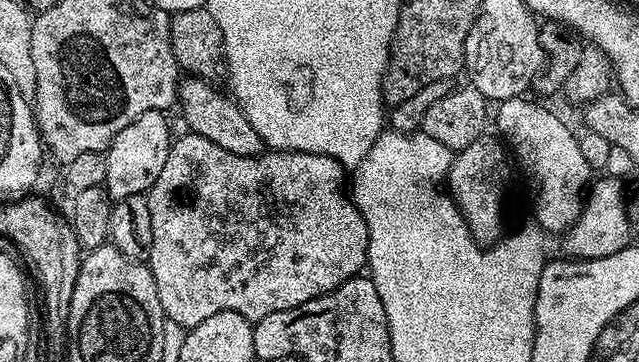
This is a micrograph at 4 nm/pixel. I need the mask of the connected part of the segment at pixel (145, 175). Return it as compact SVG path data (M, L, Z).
M160 109L144 111L144 115L132 119L132 123L128 123L128 127L124 127L124 131L120 131L106 148L108 175L104 188L111 202L128 199L128 195L145 195L149 193L152 183L156 183L172 144L170 121L166 116Z

